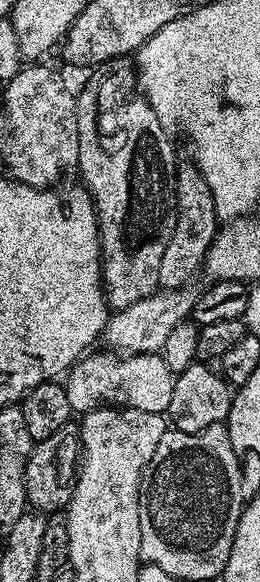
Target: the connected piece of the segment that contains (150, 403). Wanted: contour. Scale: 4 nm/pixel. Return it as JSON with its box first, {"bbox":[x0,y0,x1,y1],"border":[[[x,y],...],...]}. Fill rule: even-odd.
{"bbox":[64,351,174,415],"border":[[[92,351],[81,357],[66,374],[64,390],[70,399],[73,414],[83,415],[89,413],[91,409],[105,407],[141,409],[167,414],[174,369],[163,361],[160,353],[113,355],[108,351],[96,352]]]}

